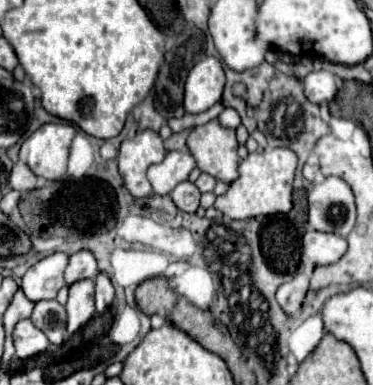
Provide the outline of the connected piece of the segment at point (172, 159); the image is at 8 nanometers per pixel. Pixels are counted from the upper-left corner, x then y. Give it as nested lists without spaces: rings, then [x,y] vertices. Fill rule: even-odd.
[[[168,151],[164,161],[148,167],[148,179],[154,193],[168,195],[178,183],[186,181],[196,167],[194,157],[188,151]]]

